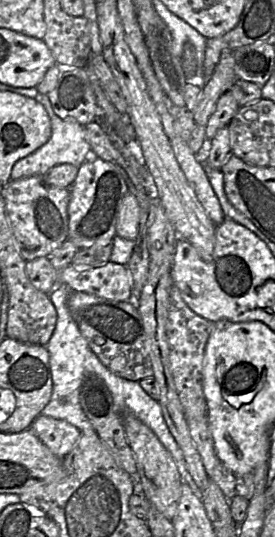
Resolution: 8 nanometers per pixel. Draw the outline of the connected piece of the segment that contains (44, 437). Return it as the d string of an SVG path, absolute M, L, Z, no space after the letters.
M39 414L30 430L58 458L63 459L76 445L81 431L67 421Z

